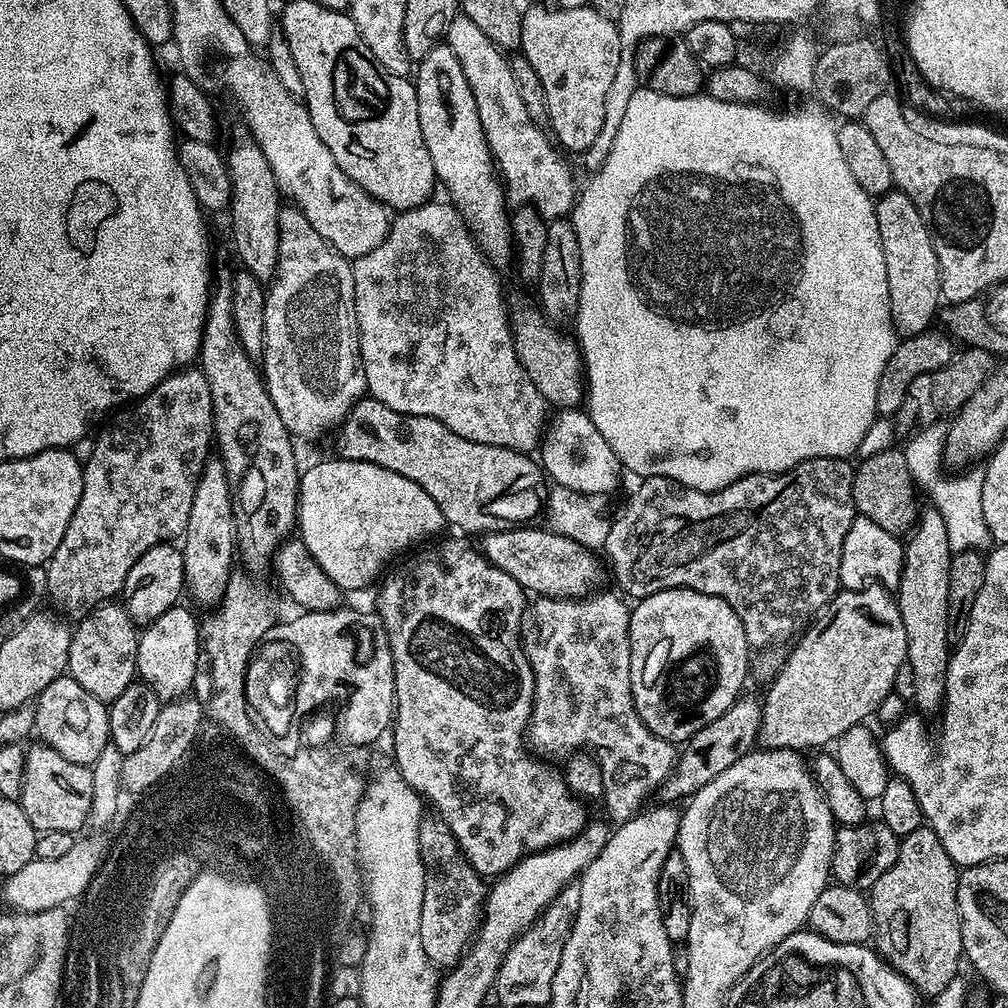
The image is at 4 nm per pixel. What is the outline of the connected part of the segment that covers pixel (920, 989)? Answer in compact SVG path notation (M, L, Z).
M921 826L918 830L914 830L914 834L906 834L901 839L898 858L894 862L894 866L890 866L890 870L886 870L886 874L882 874L882 878L878 878L878 882L874 882L874 886L870 889L870 903L872 905L874 947L879 952L880 957L891 968L898 970L898 974L905 976L916 987L916 991L921 997L935 998L938 994L942 994L942 990L946 990L946 986L950 986L950 982L957 979L959 972L956 971L960 968L960 960L962 964L964 947L962 946L962 922L958 914L958 865L952 861L950 854L946 854L946 849L943 848L942 842L938 842L938 834L934 834L932 828Z

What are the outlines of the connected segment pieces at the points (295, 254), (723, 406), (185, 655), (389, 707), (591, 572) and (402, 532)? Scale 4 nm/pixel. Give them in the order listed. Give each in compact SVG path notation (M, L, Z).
M281 207L278 214L276 275L267 285L264 301L266 326L262 375L270 402L274 402L274 410L282 414L282 422L293 437L316 440L331 428L332 431L339 429L344 417L365 395L366 385L363 371L358 370L360 332L356 328L352 265L320 237L298 207Z
M641 86L641 87L639 87L639 88L637 88L637 90L636 90L636 93L635 93L635 94L634 94L634 98L630 98L630 103L628 103L628 105L627 105L627 106L626 106L626 114L625 114L625 115L624 115L624 117L623 117L623 118L622 118L622 126L618 126L618 134L617 134L617 135L616 135L616 137L615 137L615 138L614 138L614 144L613 144L613 145L612 145L612 146L610 146L610 154L606 154L606 162L605 162L605 163L604 163L604 165L602 165L602 167L600 167L600 169L598 169L598 171L597 171L597 172L596 172L596 173L595 173L595 174L594 174L594 175L593 175L593 176L592 176L592 177L591 177L591 179L592 179L592 181L590 181L590 182L589 182L589 184L588 184L588 185L586 185L586 186L585 186L585 188L584 188L584 185L583 185L583 188L582 188L582 191L581 191L581 192L580 192L580 193L579 193L579 195L577 195L577 197L576 197L576 207L575 207L575 208L573 208L573 209L572 209L572 211L571 211L571 213L570 213L570 223L571 223L571 224L572 224L572 225L573 225L573 226L574 226L574 230L575 230L575 231L576 231L576 233L577 233L577 234L578 234L578 250L579 250L579 251L580 251L580 253L581 253L581 254L582 254L582 286L581 286L581 287L580 287L580 301L579 301L579 302L578 302L578 310L577 310L577 311L576 311L576 319L575 319L575 321L574 321L574 329L575 329L575 328L576 328L576 332L575 332L575 331L574 331L574 336L575 336L575 339L576 339L576 340L577 340L577 341L578 341L578 343L579 343L579 346L580 346L580 355L581 355L581 356L583 356L583 358L584 358L584 375L585 375L585 377L586 377L586 411L587 411L587 413L588 413L588 417L590 417L590 418L591 418L591 419L592 419L592 421L593 421L593 422L594 422L594 426L595 426L595 427L596 427L596 429L597 429L597 430L598 430L598 434L602 434L602 438L606 438L606 442L610 442L610 450L614 450L614 454L615 454L615 455L616 455L616 457L617 457L617 458L618 458L618 459L619 459L619 460L620 460L620 467L621 467L621 469L623 469L623 471L624 471L624 472L625 472L625 473L628 473L628 472L633 472L633 474L634 474L634 475L636 475L636 478L647 478L647 477L650 477L650 476L665 476L665 477L666 477L666 478L670 478L670 479L671 479L671 480L677 480L677 482L679 482L679 483L680 483L680 484L681 484L681 485L682 485L682 486L686 486L686 487L687 487L687 488L693 488L693 490L695 490L695 491L696 491L696 492L721 492L721 491L722 491L722 489L723 489L723 488L725 488L725 487L726 487L726 486L730 486L730 485L731 485L731 484L733 484L733 483L734 483L734 482L735 482L735 480L741 480L741 478L743 478L743 477L744 477L744 476L754 476L754 475L757 475L757 474L771 474L771 473L773 473L773 472L785 472L785 471L786 471L786 470L790 470L790 469L791 469L791 468L793 468L793 467L794 467L794 466L798 466L798 465L799 465L799 464L801 464L801 463L802 463L802 462L806 462L806 461L807 461L807 460L813 460L813 459L814 459L814 458L822 458L822 457L823 457L823 456L834 456L834 457L837 457L837 458L848 458L848 457L851 457L851 455L850 455L850 454L851 454L851 452L853 452L853 453L855 453L855 452L856 452L856 451L857 451L857 449L859 449L859 446L860 446L860 443L861 443L861 442L862 442L862 438L866 438L866 430L870 430L870 426L871 426L871 425L872 425L872 422L873 422L873 420L875 420L875 419L877 419L877 416L878 416L878 413L877 413L877 411L876 411L876 391L877 391L877 390L878 390L878 378L879 378L879 377L880 377L880 376L881 376L881 375L882 375L882 370L883 370L883 369L884 369L884 367L885 367L885 366L886 366L886 361L887 361L887 360L889 360L889 359L890 359L890 354L894 354L894 350L895 350L895 349L896 349L896 346L897 346L897 343L898 343L898 333L897 333L897 330L896 330L896 328L895 328L895 326L893 326L893 325L892 325L892 315L891 315L891 314L890 314L890 286L889 286L889 285L888 285L888 279L887 279L887 278L886 278L886 258L885 258L885 257L884 257L884 251L883 251L883 250L882 250L882 238L881 238L881 237L880 237L880 231L879 231L879 230L878 230L878 218L877 218L877 217L876 217L876 205L875 205L875 203L874 203L874 200L873 200L873 197L870 197L870 196L868 196L868 195L867 195L867 194L866 194L866 190L862 190L862 186L858 186L858 182L857 182L857 180L855 180L855 178L854 178L854 174L850 174L850 166L846 166L846 158L842 158L842 149L841 149L841 148L840 148L840 147L839 147L839 146L838 146L838 134L837 134L837 133L836 133L836 129L837 129L837 125L836 125L836 124L835 124L835 123L833 123L833 124L832 124L832 120L833 120L833 117L832 117L832 116L831 116L831 115L829 115L829 113L828 113L828 112L827 112L827 111L824 111L824 110L819 110L819 111L820 111L820 112L815 112L815 110L814 110L814 109L812 109L812 108L800 108L800 109L798 109L798 110L797 110L797 112L771 112L771 110L770 110L770 109L768 109L768 108L759 108L759 106L758 106L758 105L759 105L759 103L756 103L756 102L753 102L753 103L751 103L751 104L738 104L738 103L734 103L734 104L731 104L731 103L730 103L730 102L722 102L722 101L721 101L721 100L716 100L716 99L715 99L715 98L714 98L714 97L713 97L713 96L710 96L710 95L707 95L707 94L697 94L697 95L694 95L694 96L688 96L688 97L668 97L668 96L663 96L663 95L662 95L662 94L660 94L660 93L656 93L656 92L655 92L655 91L654 91L654 90L652 90L652 89L650 89L650 88L648 88L648 87L643 87L643 86Z
M183 606L166 610L158 618L143 625L136 642L136 670L139 679L152 688L152 693L167 702L183 697L196 680L201 663L199 654L200 625L192 612Z
M342 606L329 612L307 612L301 611L293 620L279 622L274 625L267 634L267 643L283 642L284 640L296 640L298 648L302 648L304 656L298 654L298 715L307 717L309 712L315 713L322 706L322 701L333 696L339 688L348 688L352 691L350 706L352 712L345 721L344 736L350 740L372 739L377 743L381 739L382 732L387 733L394 720L396 711L396 675L392 665L392 651L386 630L382 627L377 629L373 639L364 635L351 640L344 636L345 625L354 622L358 615L357 609Z
M521 526L510 531L487 533L483 537L484 544L482 543L484 556L492 564L498 566L500 570L505 570L506 574L510 574L516 582L525 588L525 591L534 592L534 595L539 597L583 598L595 593L603 585L600 583L603 582L604 576L606 580L606 564L593 549L584 548L578 542L574 542L573 539L558 535L556 532L549 532L546 528L532 527L536 526Z
M324 460L306 468L300 477L297 496L297 529L300 539L325 574L344 592L360 590L385 571L384 566L406 548L440 533L447 520L434 498L396 471L365 460Z

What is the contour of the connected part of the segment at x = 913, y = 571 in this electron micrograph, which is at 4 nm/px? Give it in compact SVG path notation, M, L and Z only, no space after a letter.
M925 506L919 509L916 523L907 533L903 545L904 561L900 571L900 584L894 590L894 595L898 610L902 614L902 627L906 630L906 668L907 671L912 671L912 684L916 687L915 711L920 714L936 714L941 711L944 702L950 655L946 594L953 554L946 538L945 523L936 508Z

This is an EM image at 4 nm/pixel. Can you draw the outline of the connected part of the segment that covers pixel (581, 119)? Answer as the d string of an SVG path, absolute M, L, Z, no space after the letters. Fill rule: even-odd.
M593 6L523 9L519 51L529 60L538 78L542 80L548 124L554 136L556 131L555 139L563 149L569 148L576 154L582 154L592 145L594 138L598 138L598 130L602 130L602 118L606 114L606 94L610 90L610 82L614 82L614 70L618 70L620 50L617 21L604 16Z

